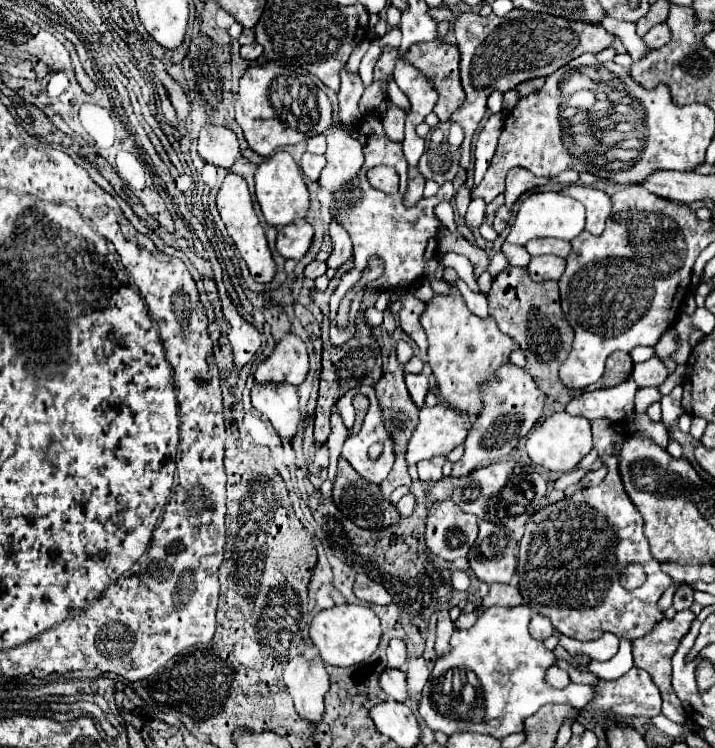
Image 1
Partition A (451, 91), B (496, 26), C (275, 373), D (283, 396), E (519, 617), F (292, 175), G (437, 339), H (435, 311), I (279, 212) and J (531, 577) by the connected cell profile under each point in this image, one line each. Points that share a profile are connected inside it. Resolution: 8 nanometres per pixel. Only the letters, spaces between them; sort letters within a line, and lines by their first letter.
A
B
C
D
E
F I
G H
J

